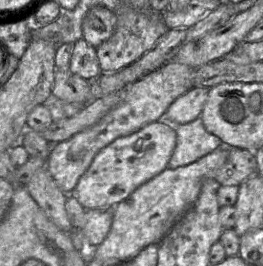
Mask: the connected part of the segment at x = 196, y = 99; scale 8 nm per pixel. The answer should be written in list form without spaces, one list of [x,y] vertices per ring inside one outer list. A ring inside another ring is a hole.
[[[194,87],[175,99],[163,117],[176,123],[185,124],[200,116],[207,100],[209,88]]]

